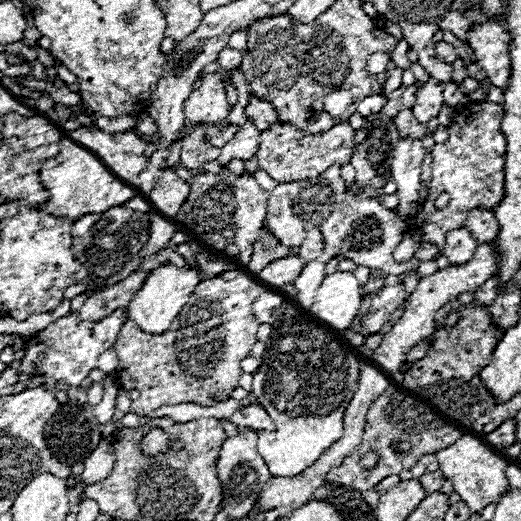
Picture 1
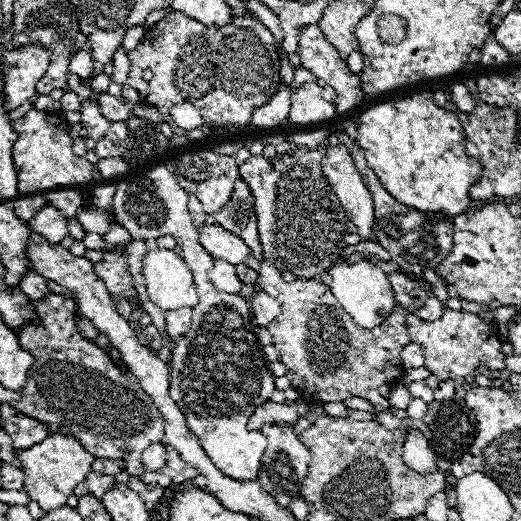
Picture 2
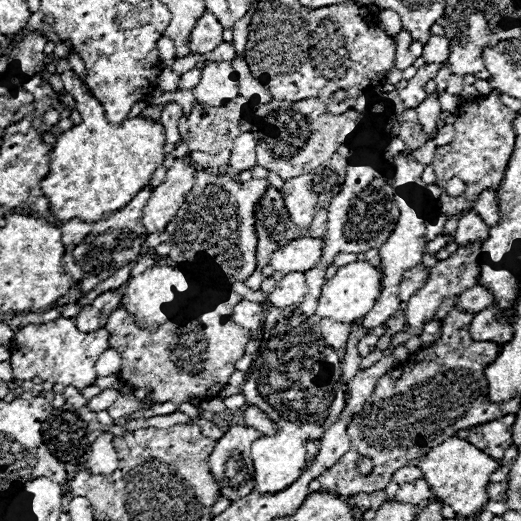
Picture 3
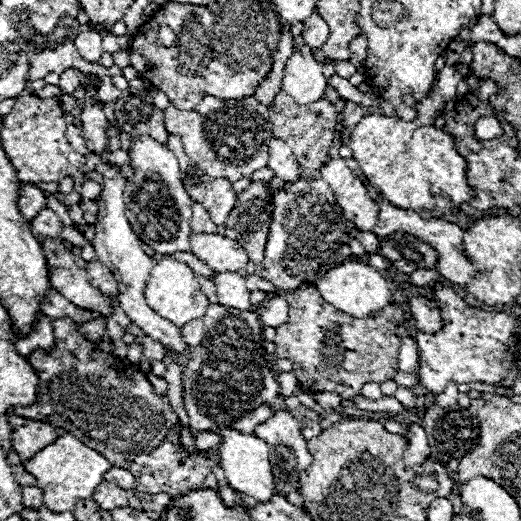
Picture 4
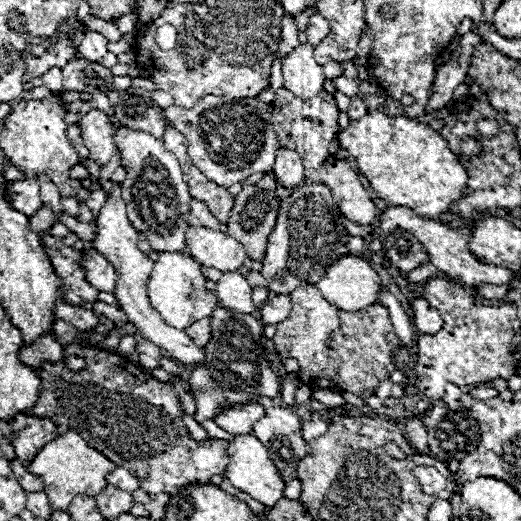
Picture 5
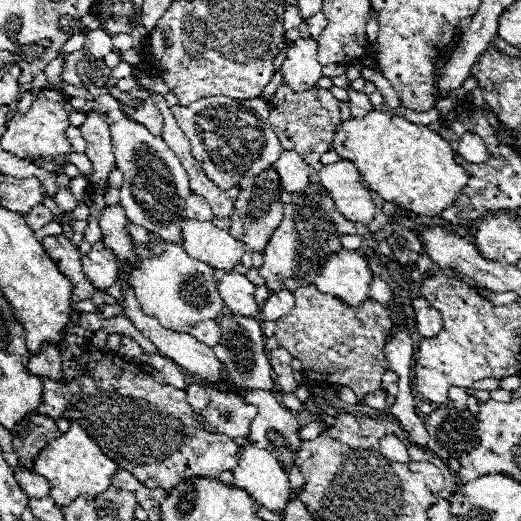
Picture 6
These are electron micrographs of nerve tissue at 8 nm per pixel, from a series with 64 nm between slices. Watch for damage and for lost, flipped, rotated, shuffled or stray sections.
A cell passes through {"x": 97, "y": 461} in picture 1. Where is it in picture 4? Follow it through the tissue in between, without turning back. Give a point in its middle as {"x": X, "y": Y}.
{"x": 419, "y": 448}

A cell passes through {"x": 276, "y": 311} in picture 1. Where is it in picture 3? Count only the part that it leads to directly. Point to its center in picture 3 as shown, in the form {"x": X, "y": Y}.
{"x": 249, "y": 315}

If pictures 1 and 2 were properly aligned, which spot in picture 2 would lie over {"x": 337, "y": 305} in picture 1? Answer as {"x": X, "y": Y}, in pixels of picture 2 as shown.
{"x": 168, "y": 279}

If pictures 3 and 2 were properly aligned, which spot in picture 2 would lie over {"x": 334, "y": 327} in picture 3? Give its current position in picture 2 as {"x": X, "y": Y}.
{"x": 183, "y": 317}

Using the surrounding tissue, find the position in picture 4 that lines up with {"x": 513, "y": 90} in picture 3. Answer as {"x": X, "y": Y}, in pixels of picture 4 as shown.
{"x": 7, "y": 90}

